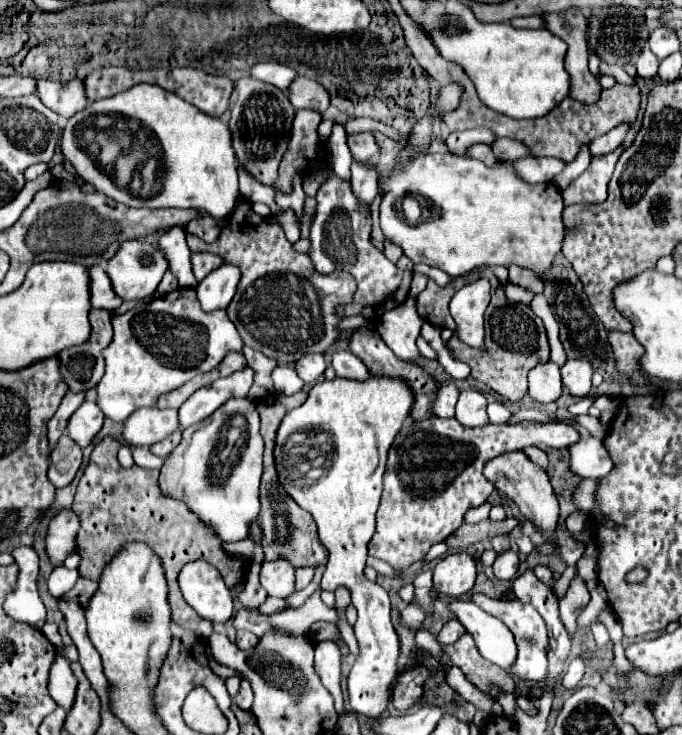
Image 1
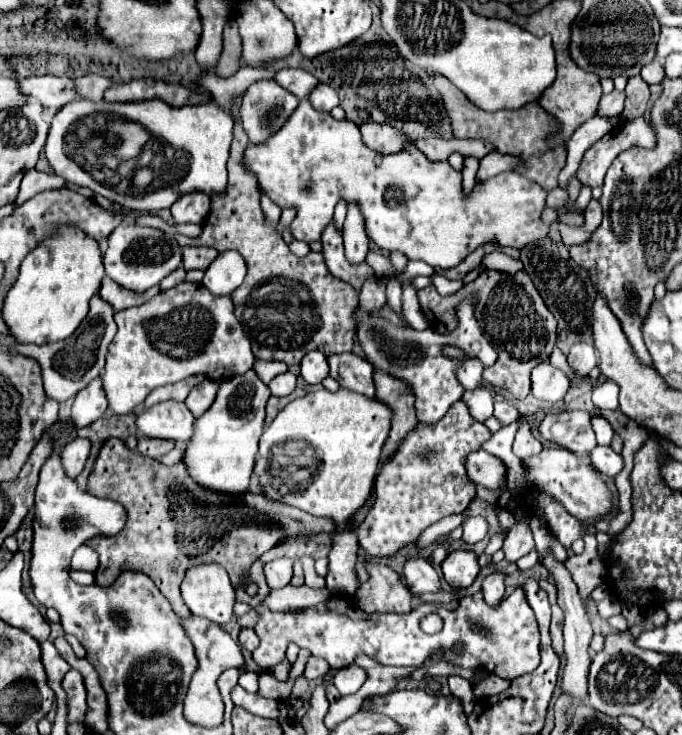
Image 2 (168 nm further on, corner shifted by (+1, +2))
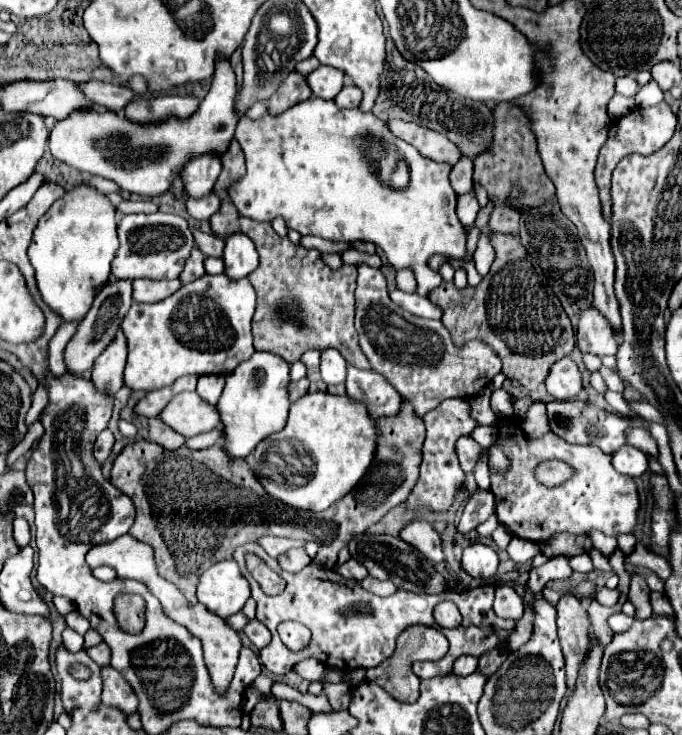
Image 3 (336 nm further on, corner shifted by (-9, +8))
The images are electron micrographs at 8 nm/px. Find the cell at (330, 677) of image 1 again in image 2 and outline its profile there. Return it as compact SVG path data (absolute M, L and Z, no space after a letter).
M308 658L304 676L306 676L306 678L322 678L322 676L328 674L328 670L330 670L330 666L328 666L326 660L320 660L320 658Z

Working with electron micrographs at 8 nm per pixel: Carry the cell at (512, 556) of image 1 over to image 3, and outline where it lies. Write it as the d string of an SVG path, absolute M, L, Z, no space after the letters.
M498 586L496 588L496 600L494 600L494 612L500 618L512 618L512 620L520 620L524 614L524 602L522 596L518 596L518 592L512 586Z

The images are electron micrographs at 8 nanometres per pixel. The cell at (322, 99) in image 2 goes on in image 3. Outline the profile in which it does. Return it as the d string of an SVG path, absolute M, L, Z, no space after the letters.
M344 84L338 96L334 98L338 108L358 108L360 100L362 100L362 92L356 84Z

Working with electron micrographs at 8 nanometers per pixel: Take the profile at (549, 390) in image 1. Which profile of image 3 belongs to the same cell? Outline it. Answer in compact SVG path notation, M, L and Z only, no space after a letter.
M564 356L556 364L552 364L552 368L546 376L546 390L556 400L570 400L582 390L580 370L570 360L570 356Z

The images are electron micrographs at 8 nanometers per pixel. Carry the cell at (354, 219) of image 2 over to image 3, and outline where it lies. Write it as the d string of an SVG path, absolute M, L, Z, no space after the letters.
M358 264L358 288L356 288L356 330L360 334L360 348L370 360L372 368L386 376L386 380L414 404L414 412L424 416L432 408L436 408L446 398L458 396L474 396L482 386L490 384L490 380L502 370L500 358L496 352L482 340L468 340L464 346L456 346L448 330L438 328L436 320L424 320L404 312L396 306L386 290L386 278L380 270L370 268L368 264Z

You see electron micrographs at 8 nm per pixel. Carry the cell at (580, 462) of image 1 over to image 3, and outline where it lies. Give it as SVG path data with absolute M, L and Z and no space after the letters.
M630 444L620 446L614 454L612 454L612 466L626 476L642 476L648 470L648 460L646 454Z

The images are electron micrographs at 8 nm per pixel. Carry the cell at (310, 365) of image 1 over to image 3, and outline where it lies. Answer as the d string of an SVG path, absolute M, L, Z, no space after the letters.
M334 348L322 350L320 374L326 384L340 384L346 378L346 360Z

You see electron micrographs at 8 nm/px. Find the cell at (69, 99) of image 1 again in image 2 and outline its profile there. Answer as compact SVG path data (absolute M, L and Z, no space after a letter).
M90 74L90 76L82 76L82 78L76 78L76 88L82 92L82 96L86 96L88 100L94 100L94 102L100 102L104 92L112 86L112 82L108 78L102 78L98 74Z

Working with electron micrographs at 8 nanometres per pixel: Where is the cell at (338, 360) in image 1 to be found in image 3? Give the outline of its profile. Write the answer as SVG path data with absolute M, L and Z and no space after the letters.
M348 364L346 394L362 400L368 406L372 418L396 414L400 408L400 394L392 384L376 370L360 370Z

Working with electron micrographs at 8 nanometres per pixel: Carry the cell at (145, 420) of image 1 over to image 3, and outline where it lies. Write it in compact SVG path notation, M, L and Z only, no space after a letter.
M196 392L176 394L160 412L160 420L164 420L164 424L168 424L172 430L180 432L184 438L220 428L216 406L204 404Z

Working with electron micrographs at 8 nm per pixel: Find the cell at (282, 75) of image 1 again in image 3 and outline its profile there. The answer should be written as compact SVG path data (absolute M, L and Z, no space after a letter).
M318 66L310 74L306 74L306 82L308 82L314 96L330 100L336 96L336 92L340 92L340 88L344 86L346 80L344 80L344 72L340 72L336 68Z

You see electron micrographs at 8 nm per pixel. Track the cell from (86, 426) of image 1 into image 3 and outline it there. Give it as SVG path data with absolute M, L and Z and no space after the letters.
M122 332L116 334L112 346L108 346L92 368L92 384L100 394L114 396L122 388L122 372L126 364L126 340Z

